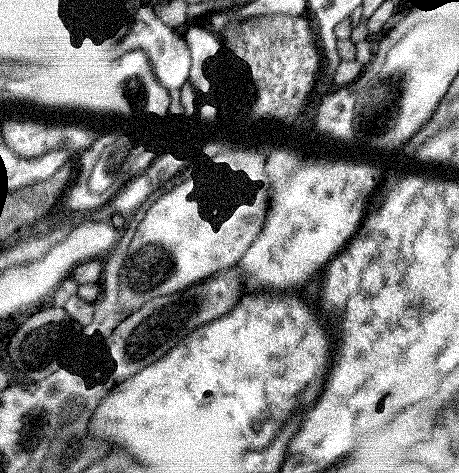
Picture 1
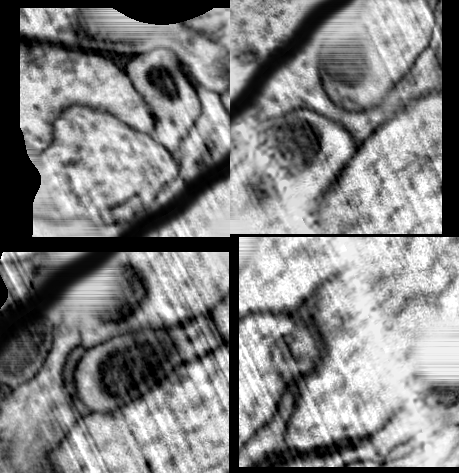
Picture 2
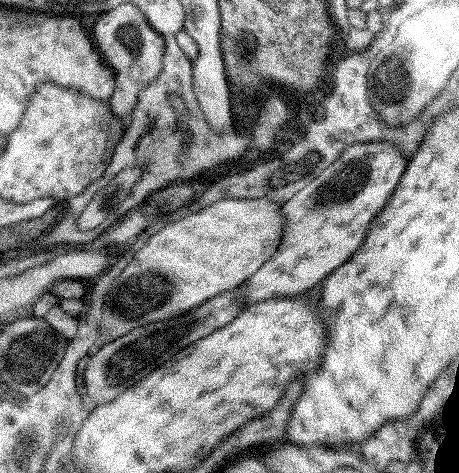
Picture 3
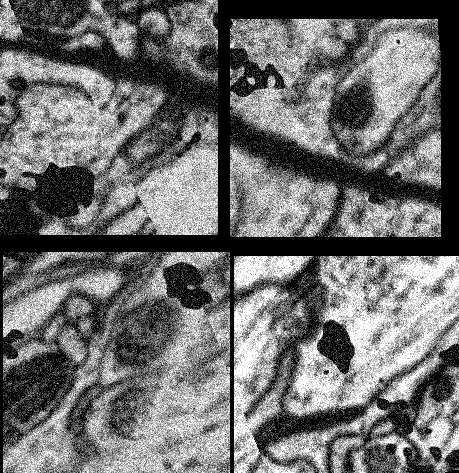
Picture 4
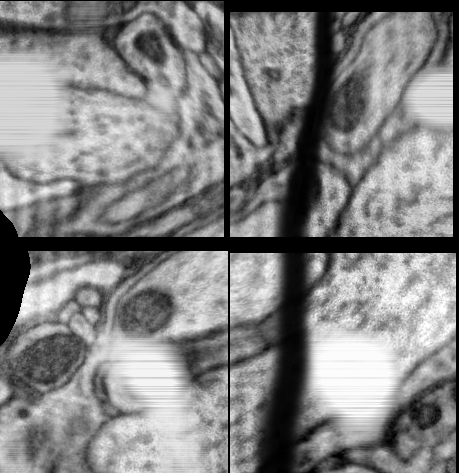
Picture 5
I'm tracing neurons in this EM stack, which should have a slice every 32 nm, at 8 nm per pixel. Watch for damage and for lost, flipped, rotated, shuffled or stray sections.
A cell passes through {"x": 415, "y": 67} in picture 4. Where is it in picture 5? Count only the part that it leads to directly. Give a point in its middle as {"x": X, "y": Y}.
{"x": 362, "y": 96}

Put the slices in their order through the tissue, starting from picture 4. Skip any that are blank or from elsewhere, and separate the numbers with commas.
4, 2, 5, 3, 1

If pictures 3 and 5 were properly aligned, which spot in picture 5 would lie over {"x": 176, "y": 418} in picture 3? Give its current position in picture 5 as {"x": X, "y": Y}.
{"x": 220, "y": 441}

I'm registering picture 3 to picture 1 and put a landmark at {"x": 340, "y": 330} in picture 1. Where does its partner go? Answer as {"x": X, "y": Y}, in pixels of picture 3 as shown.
{"x": 338, "y": 318}

